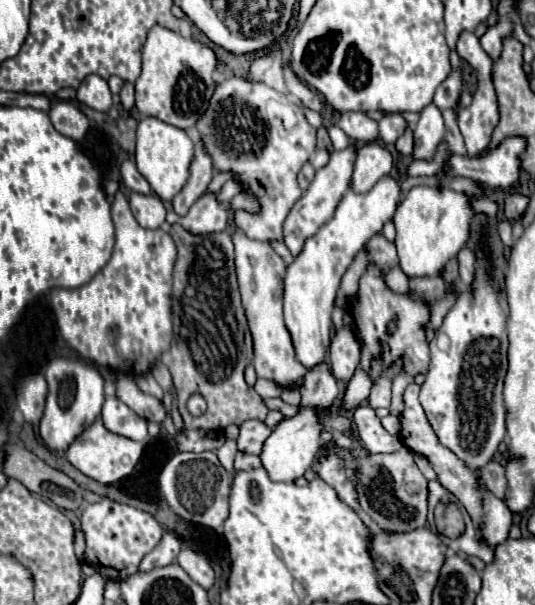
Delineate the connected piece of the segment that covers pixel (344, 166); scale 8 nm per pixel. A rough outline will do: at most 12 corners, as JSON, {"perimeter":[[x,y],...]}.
{"perimeter":[[356,144],[332,152],[284,222],[292,256],[350,188]]}

